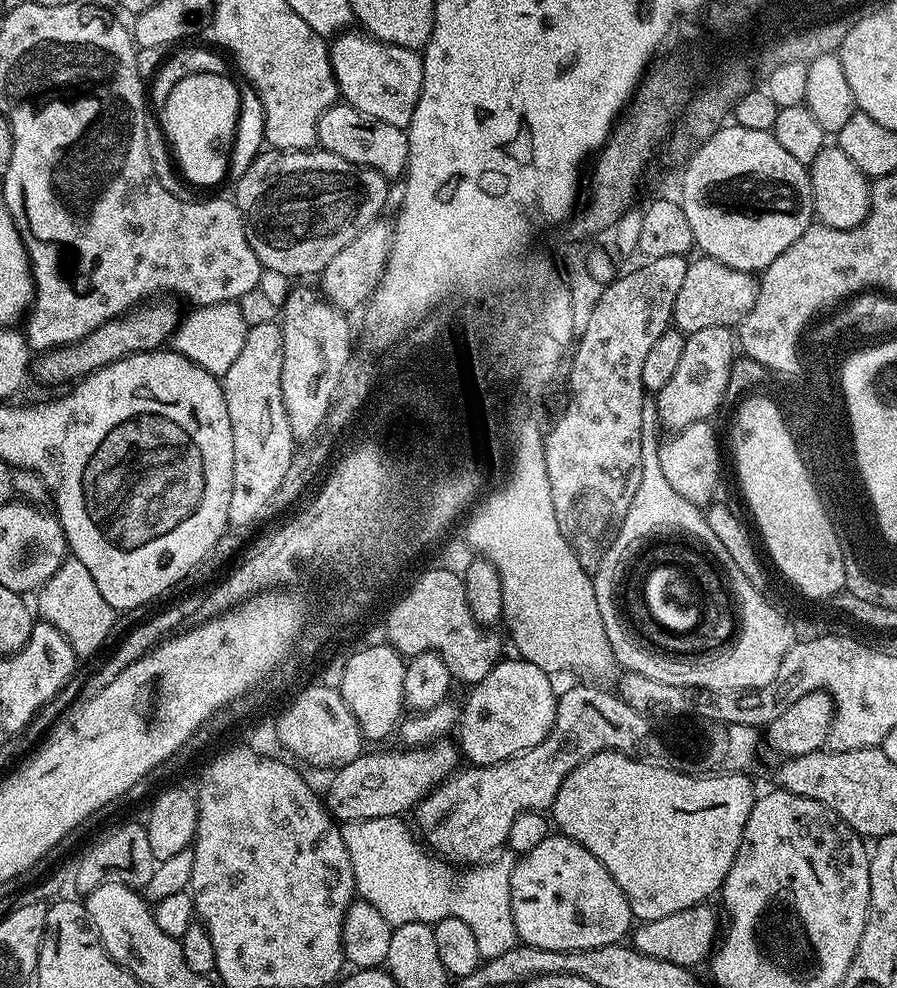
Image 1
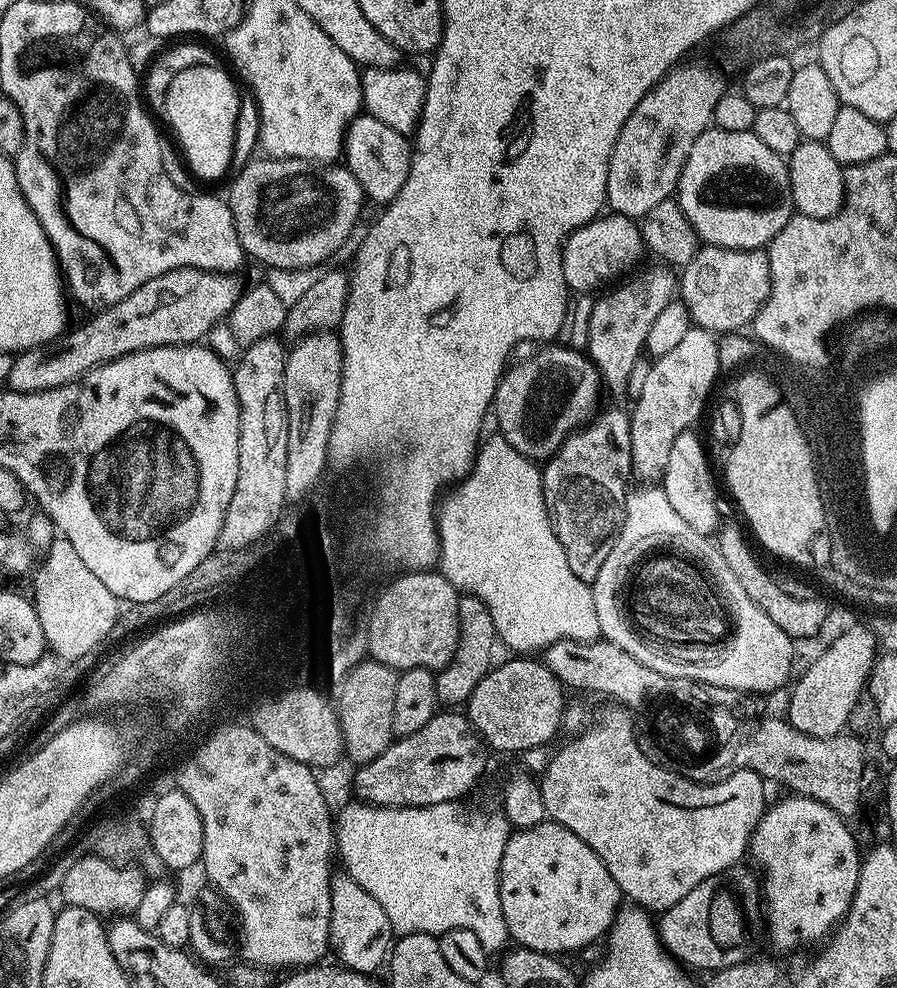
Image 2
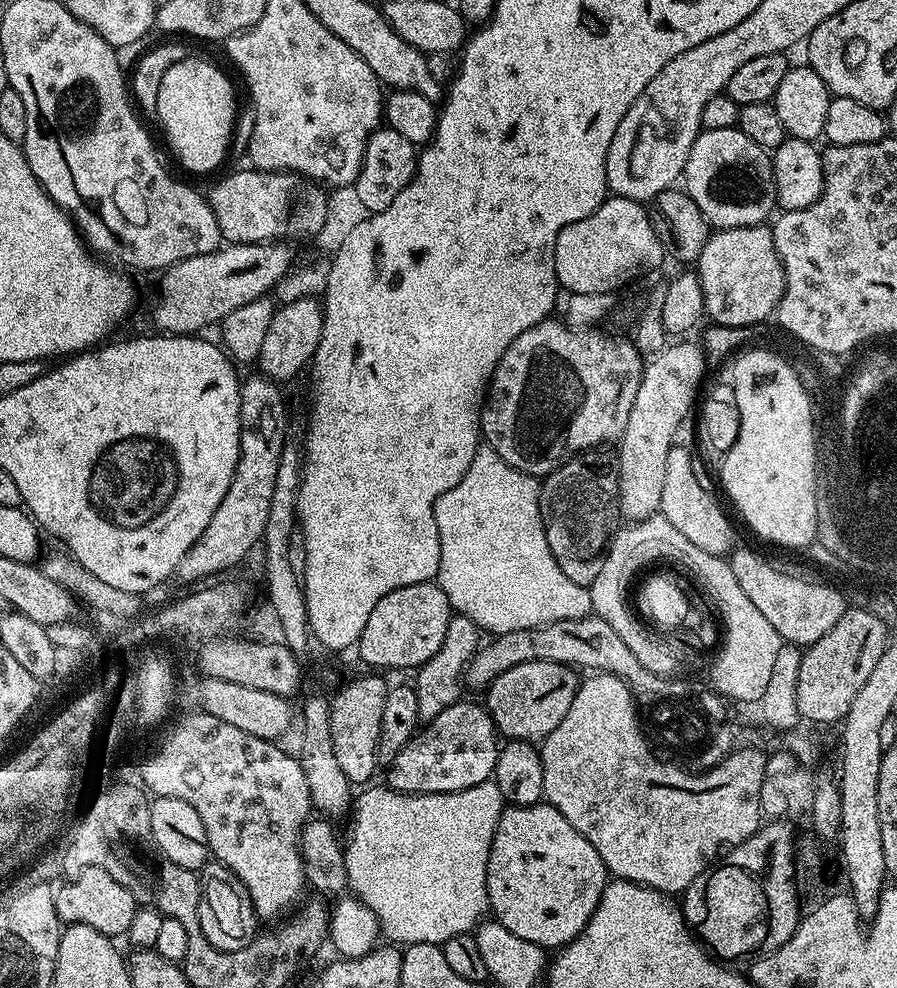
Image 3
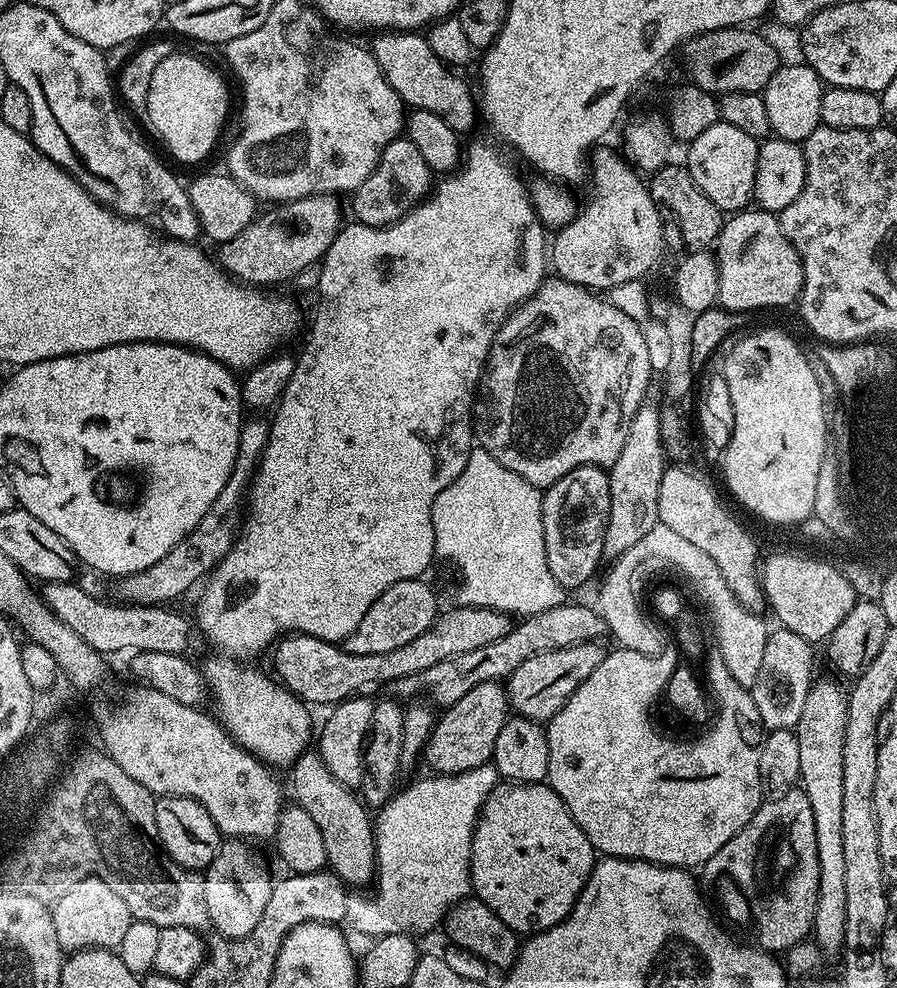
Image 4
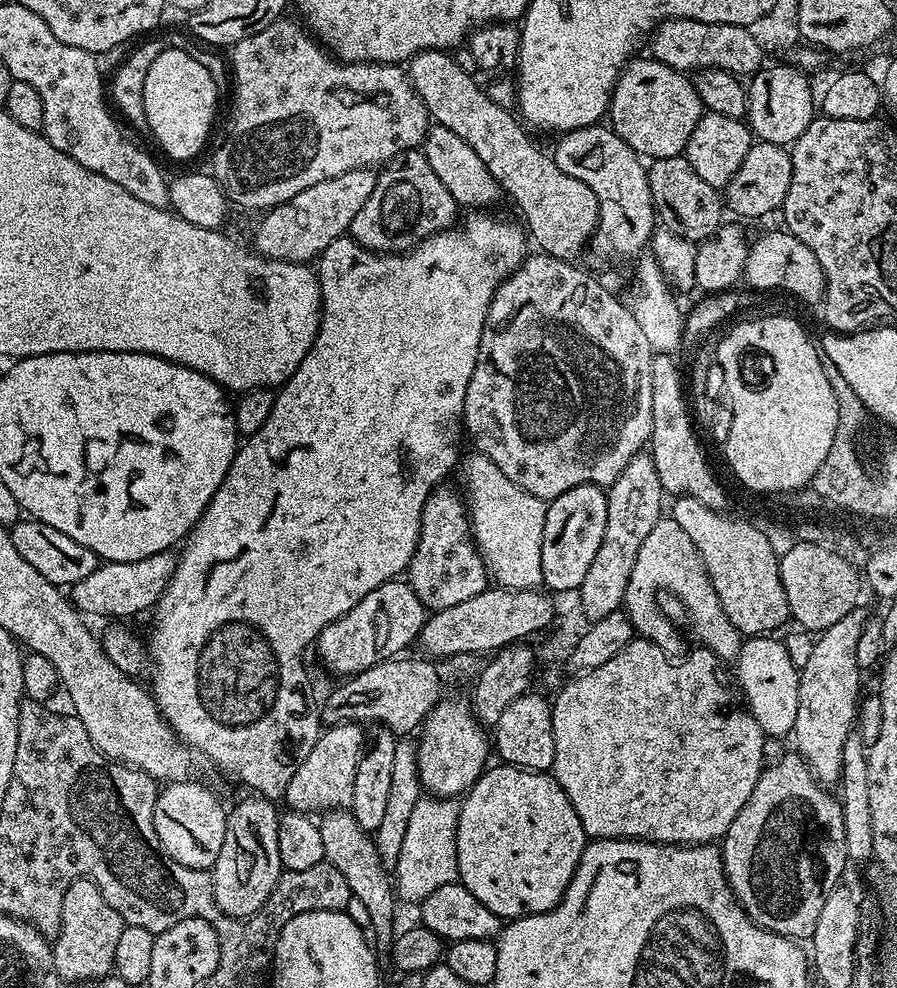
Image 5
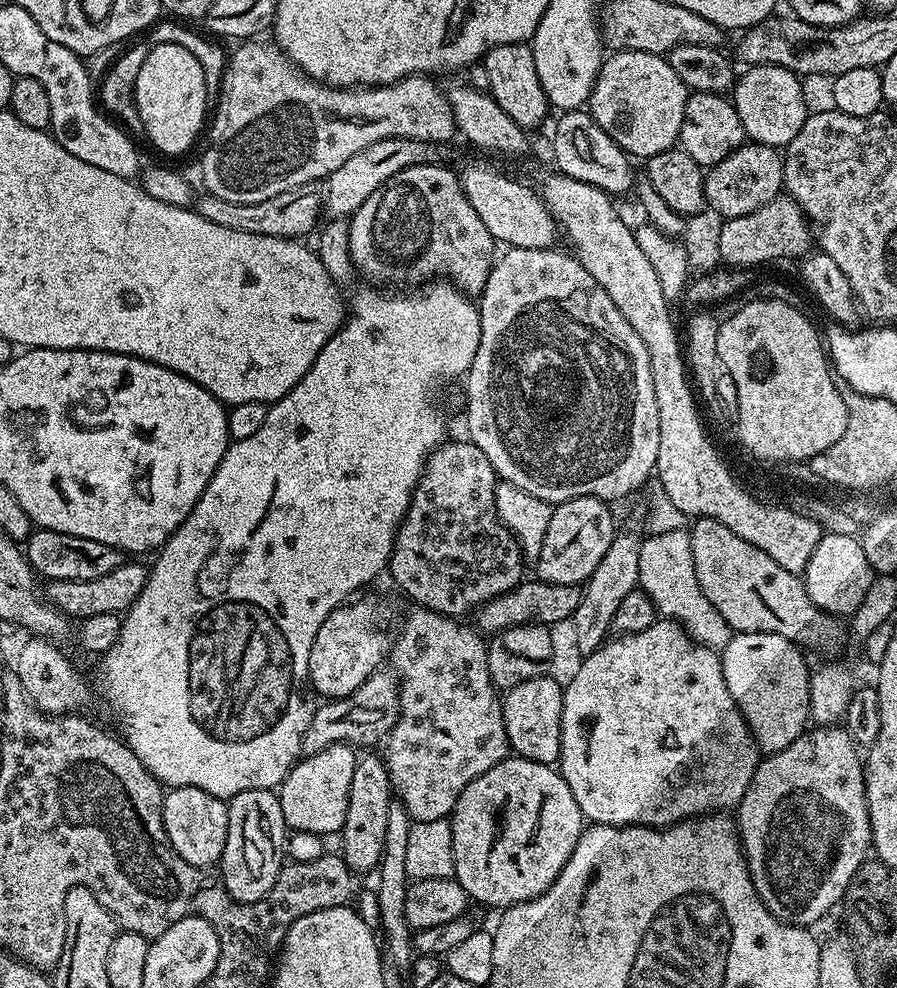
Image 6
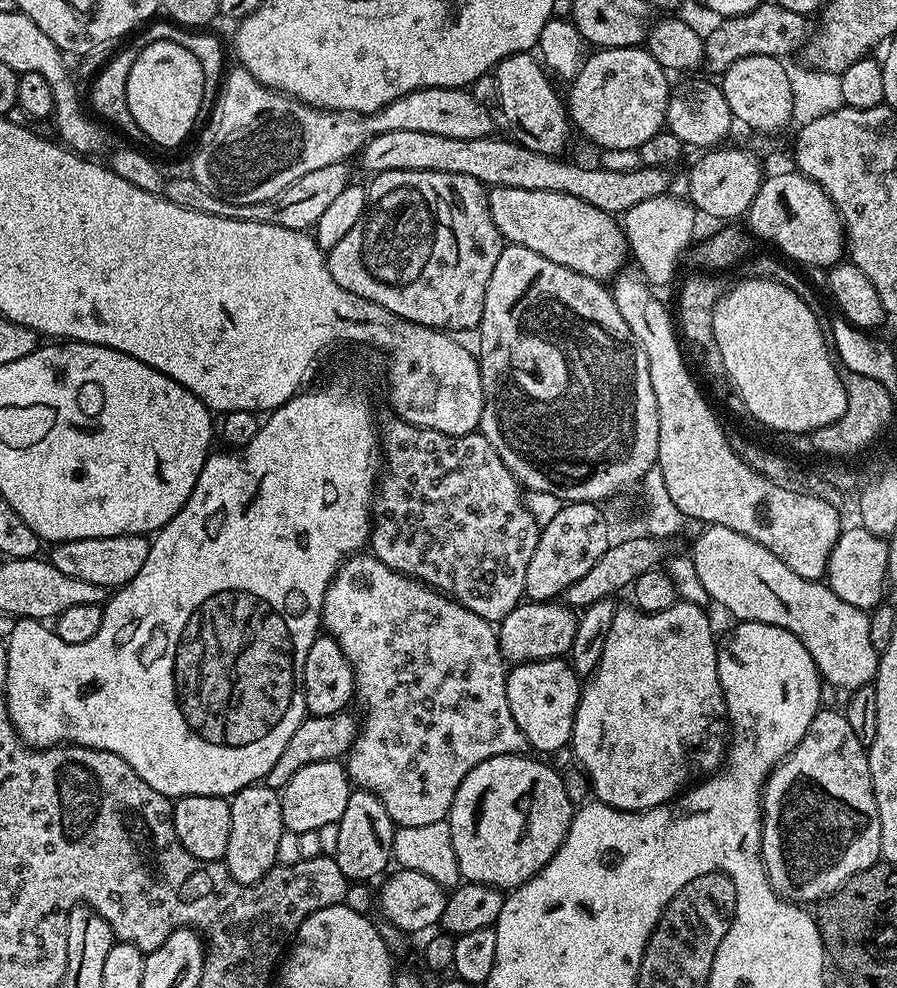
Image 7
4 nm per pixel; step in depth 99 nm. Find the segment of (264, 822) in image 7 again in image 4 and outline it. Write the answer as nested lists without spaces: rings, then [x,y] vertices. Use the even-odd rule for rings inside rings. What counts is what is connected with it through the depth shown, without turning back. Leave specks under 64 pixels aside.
[[[239,838],[225,839],[202,876],[207,923],[213,924],[216,927],[213,929],[228,940],[237,940],[250,934],[250,930],[262,922],[262,910],[266,910],[266,902],[270,902],[272,893],[273,877],[268,877],[259,858],[248,848],[251,847]]]

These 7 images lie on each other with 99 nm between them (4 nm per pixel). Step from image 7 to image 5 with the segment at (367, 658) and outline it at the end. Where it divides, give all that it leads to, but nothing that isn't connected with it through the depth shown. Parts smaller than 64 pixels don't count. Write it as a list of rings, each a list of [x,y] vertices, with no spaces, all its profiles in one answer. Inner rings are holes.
[[[445,698],[432,707],[424,723],[418,729],[418,751],[416,761],[420,767],[420,787],[425,793],[441,798],[456,798],[471,788],[473,782],[486,770],[490,756],[490,736],[486,733],[485,725],[472,715],[472,709],[460,700]]]

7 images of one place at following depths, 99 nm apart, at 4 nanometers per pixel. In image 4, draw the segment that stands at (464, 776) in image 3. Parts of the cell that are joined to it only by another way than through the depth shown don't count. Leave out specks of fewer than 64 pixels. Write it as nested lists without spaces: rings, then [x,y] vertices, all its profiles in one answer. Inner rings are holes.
[[[491,680],[474,686],[470,694],[458,698],[458,702],[447,705],[439,713],[438,719],[428,735],[428,745],[424,748],[423,759],[433,773],[453,776],[474,766],[482,766],[491,761],[494,754],[494,742],[502,726],[510,719],[508,693],[503,683]]]

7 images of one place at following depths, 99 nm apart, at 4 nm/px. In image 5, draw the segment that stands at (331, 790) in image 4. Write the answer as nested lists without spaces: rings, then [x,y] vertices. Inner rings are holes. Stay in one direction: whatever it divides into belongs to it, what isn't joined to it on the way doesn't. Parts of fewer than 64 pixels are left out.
[[[348,810],[325,812],[319,817],[318,825],[322,836],[324,860],[335,866],[342,878],[346,878],[346,886],[350,886],[352,899],[366,906],[367,927],[370,932],[372,928],[375,951],[380,954],[391,953],[394,939],[392,923],[396,920],[398,900],[394,895],[393,877],[389,869],[385,868],[382,858],[378,858],[375,839],[366,830],[362,830],[362,826],[358,826],[358,822]]]

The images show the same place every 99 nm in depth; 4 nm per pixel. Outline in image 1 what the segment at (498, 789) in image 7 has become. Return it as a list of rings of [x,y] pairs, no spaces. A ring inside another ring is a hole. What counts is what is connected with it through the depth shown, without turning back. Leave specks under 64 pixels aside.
[[[549,834],[513,863],[510,902],[517,937],[542,950],[590,950],[618,944],[634,924],[632,906],[606,866],[563,834]]]

